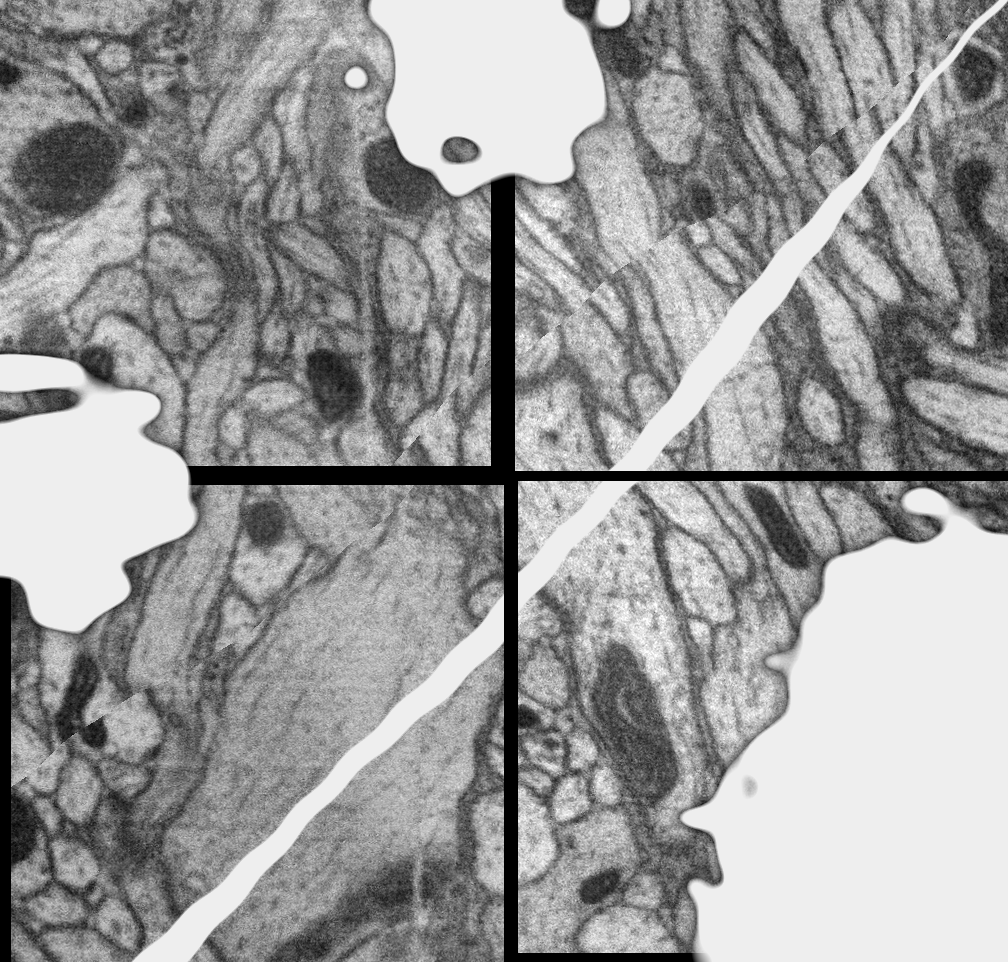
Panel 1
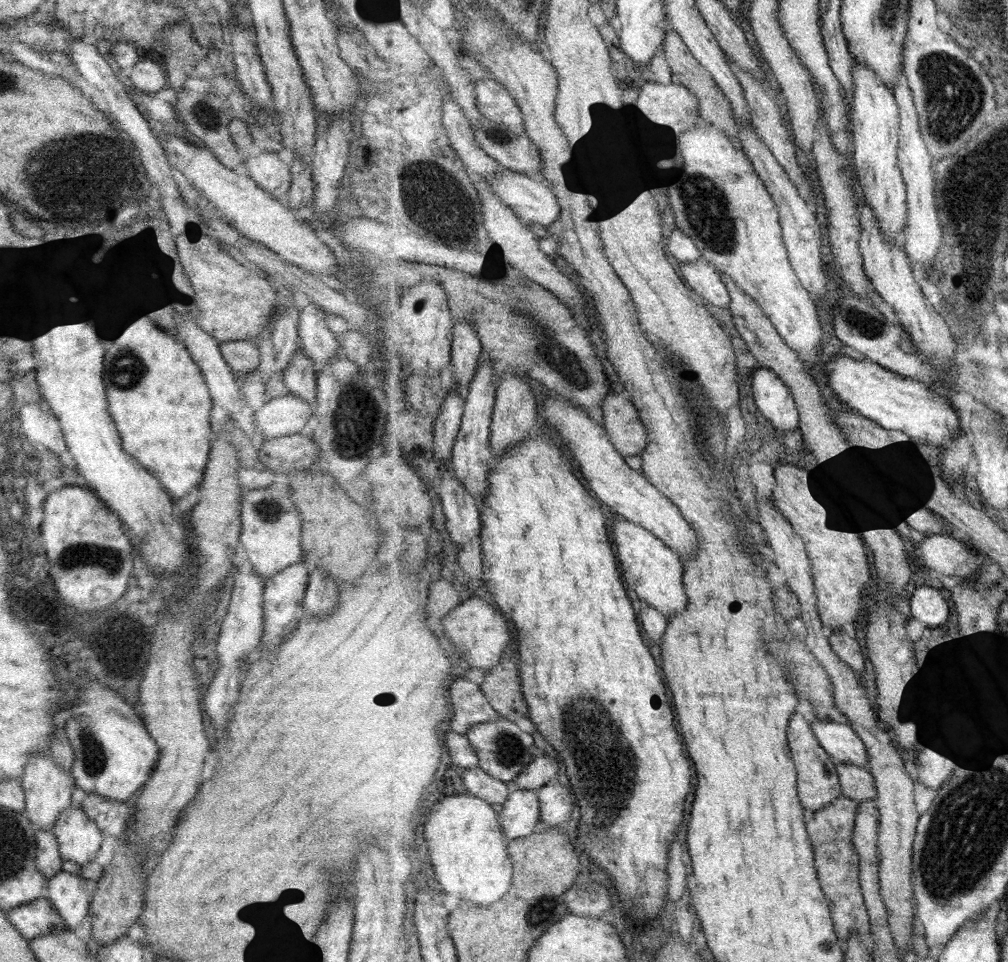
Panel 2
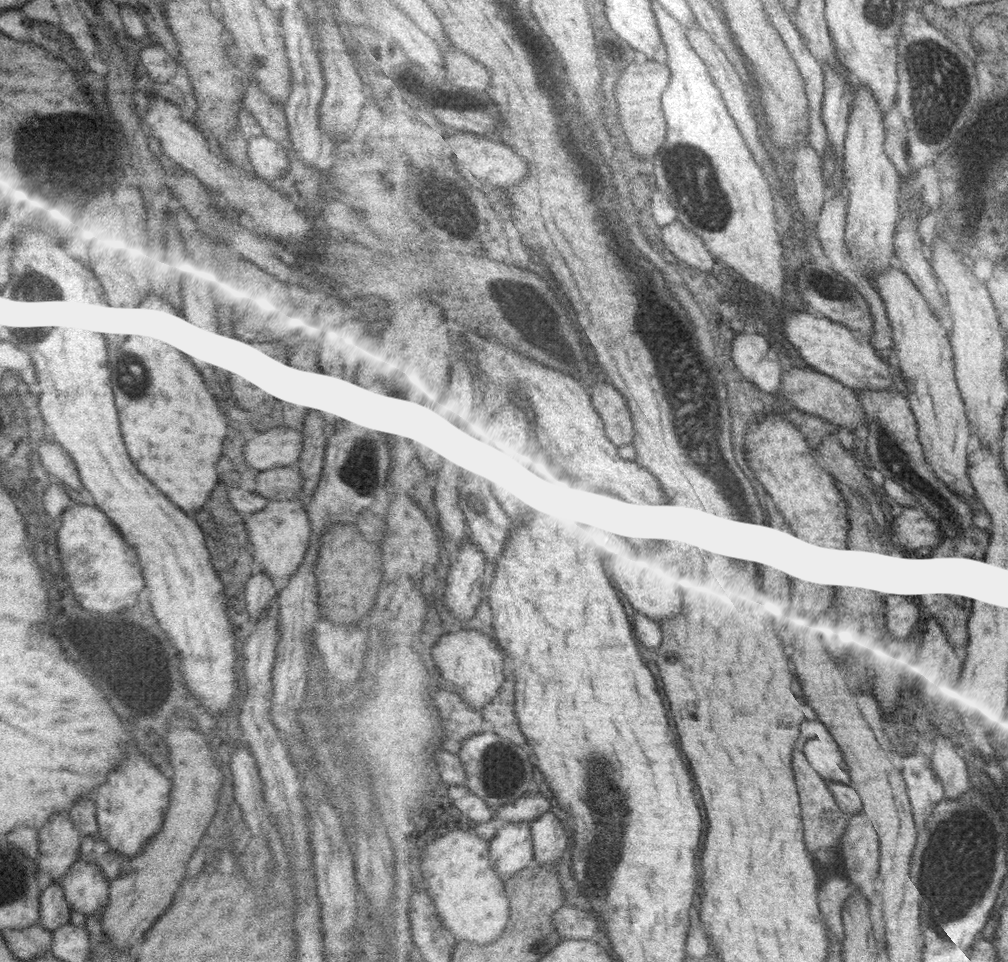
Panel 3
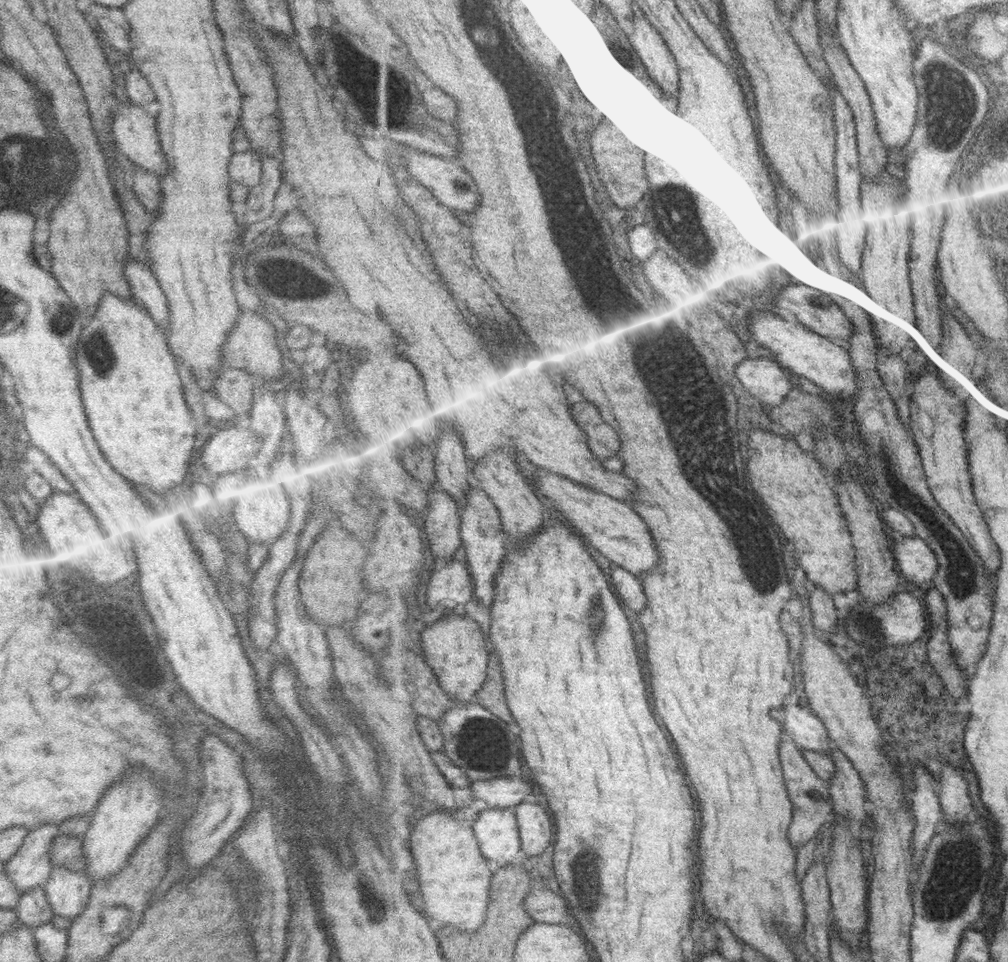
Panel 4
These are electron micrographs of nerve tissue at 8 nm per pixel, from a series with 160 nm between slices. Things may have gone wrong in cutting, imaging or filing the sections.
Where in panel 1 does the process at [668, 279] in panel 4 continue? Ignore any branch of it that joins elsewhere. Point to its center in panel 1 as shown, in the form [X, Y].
[712, 257]

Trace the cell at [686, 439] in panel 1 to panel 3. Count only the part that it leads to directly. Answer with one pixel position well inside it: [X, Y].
[611, 403]

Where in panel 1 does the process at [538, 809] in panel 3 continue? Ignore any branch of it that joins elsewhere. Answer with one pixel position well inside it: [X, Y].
[583, 750]

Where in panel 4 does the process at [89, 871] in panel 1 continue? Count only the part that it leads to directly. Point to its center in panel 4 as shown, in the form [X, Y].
[51, 944]

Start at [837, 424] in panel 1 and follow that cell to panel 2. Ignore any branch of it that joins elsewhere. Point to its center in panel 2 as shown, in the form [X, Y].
[776, 401]

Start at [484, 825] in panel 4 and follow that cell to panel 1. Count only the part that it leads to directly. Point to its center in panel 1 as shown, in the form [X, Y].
[573, 799]

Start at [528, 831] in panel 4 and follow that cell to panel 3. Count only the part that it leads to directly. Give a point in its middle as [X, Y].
[552, 840]

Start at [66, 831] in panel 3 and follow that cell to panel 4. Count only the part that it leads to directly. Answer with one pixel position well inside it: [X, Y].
[29, 869]

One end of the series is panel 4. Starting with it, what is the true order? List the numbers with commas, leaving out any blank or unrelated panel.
4, 3, 2, 1

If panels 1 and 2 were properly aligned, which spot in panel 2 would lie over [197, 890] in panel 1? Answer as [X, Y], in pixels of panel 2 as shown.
[190, 904]

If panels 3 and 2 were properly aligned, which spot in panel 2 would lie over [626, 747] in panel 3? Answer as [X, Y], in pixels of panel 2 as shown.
[616, 725]

